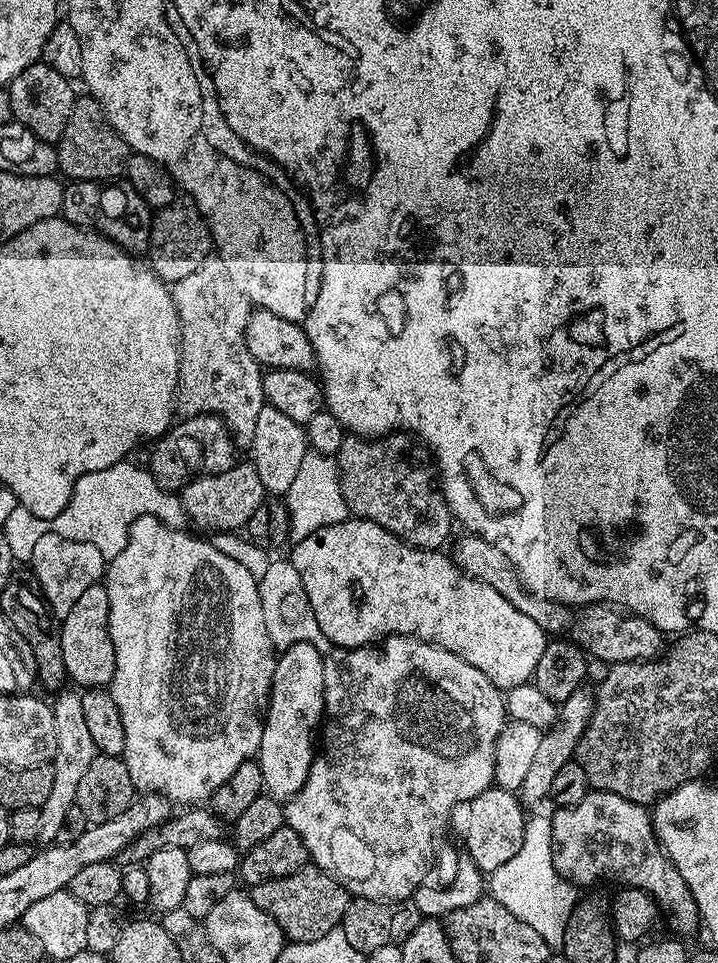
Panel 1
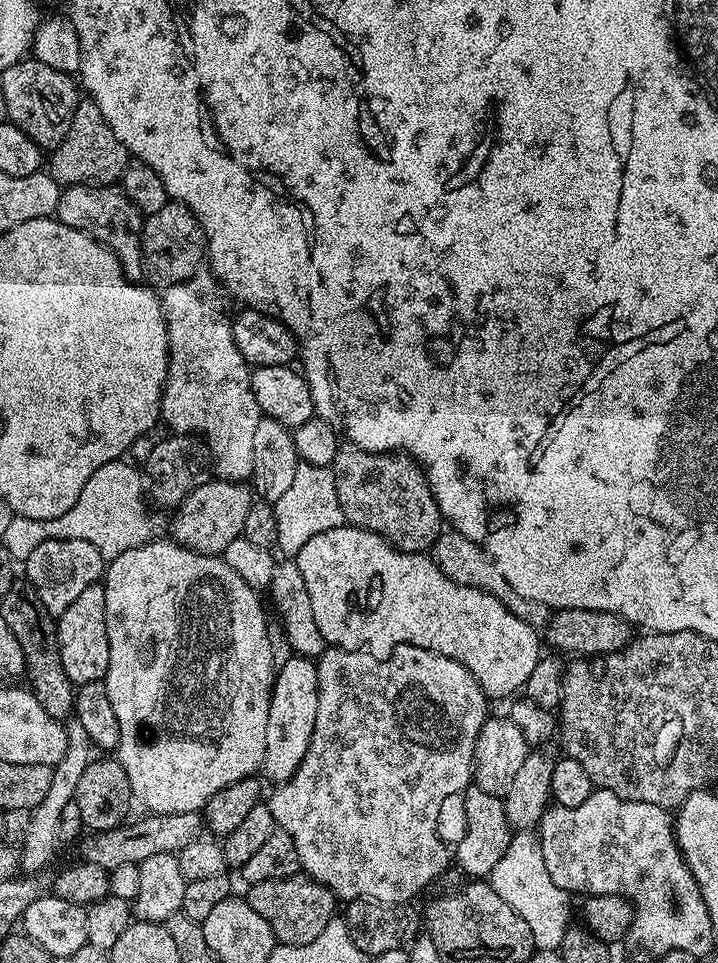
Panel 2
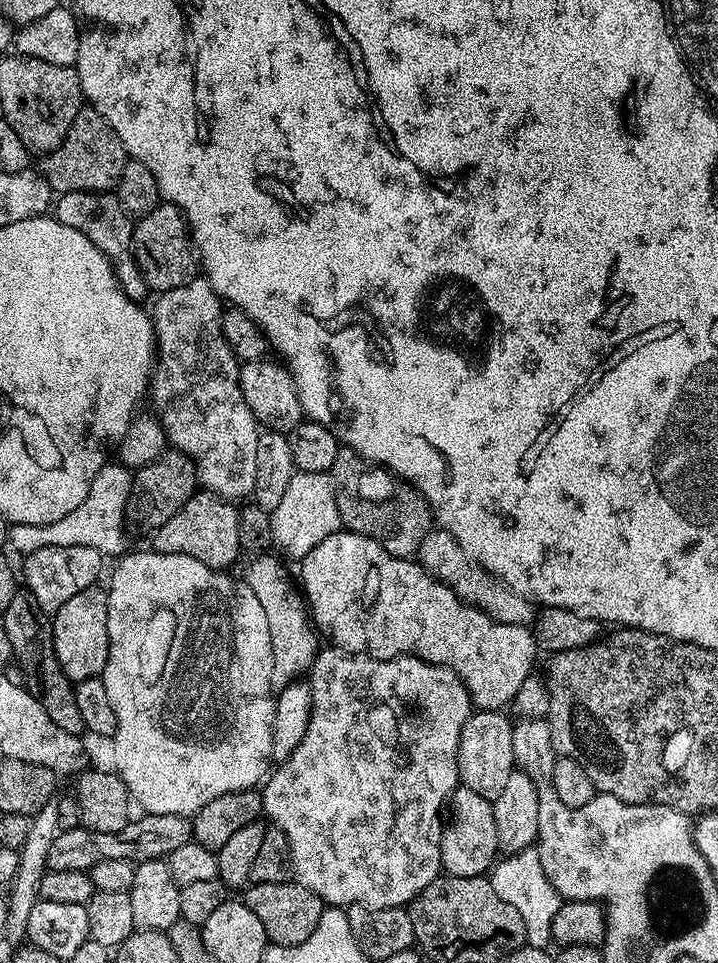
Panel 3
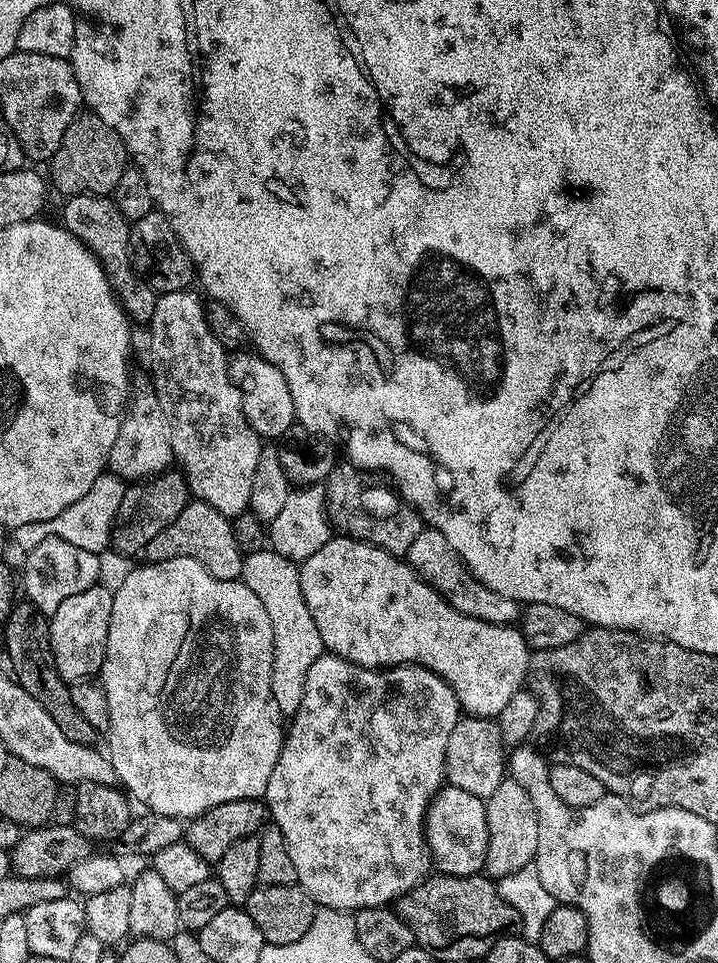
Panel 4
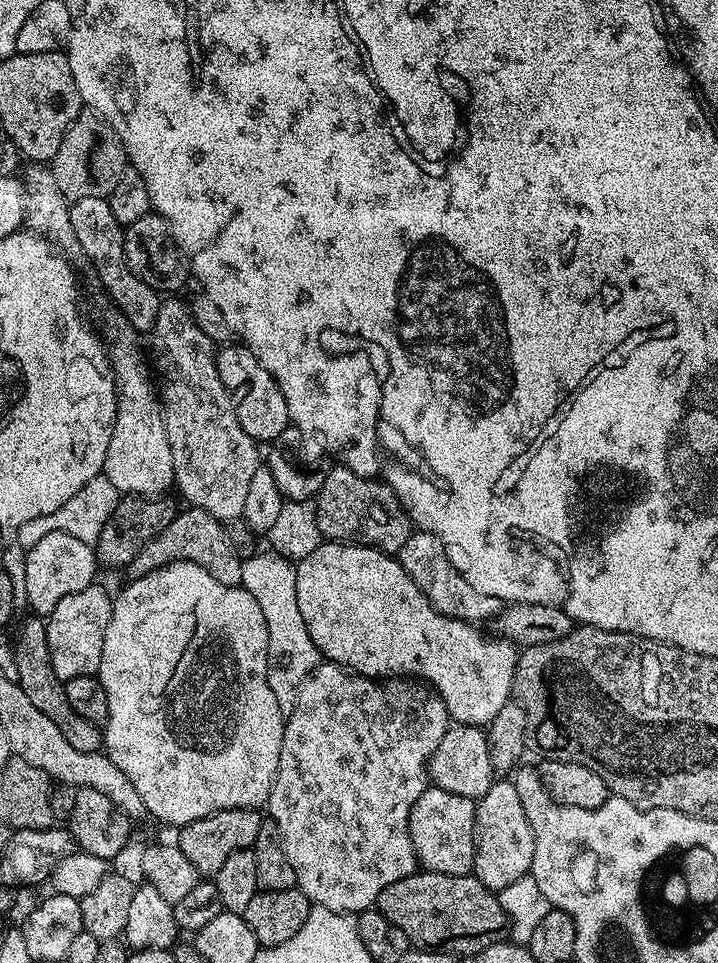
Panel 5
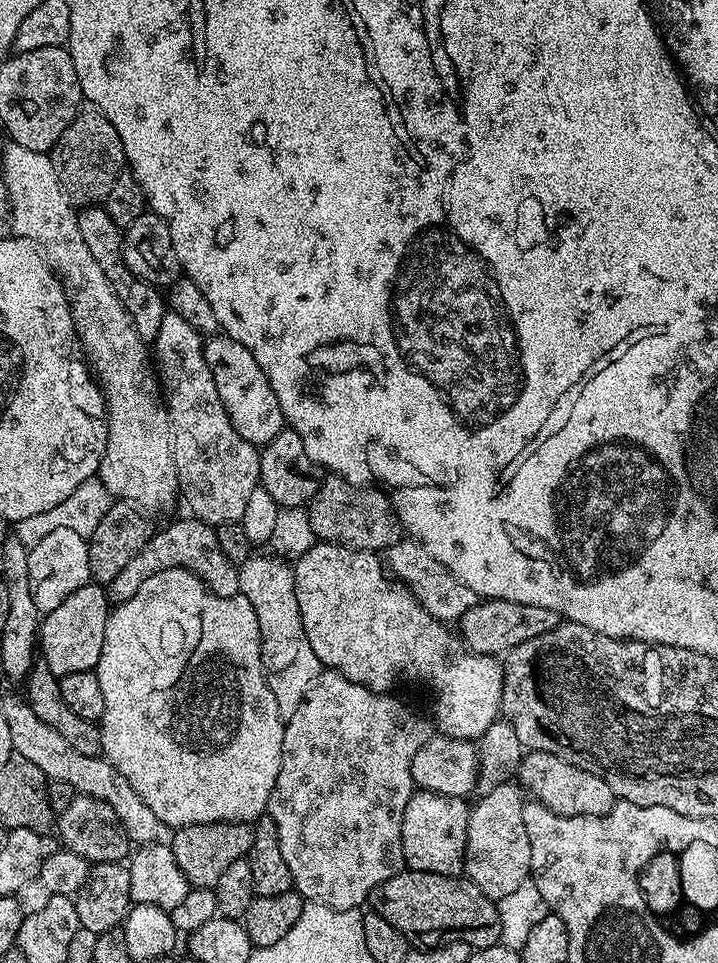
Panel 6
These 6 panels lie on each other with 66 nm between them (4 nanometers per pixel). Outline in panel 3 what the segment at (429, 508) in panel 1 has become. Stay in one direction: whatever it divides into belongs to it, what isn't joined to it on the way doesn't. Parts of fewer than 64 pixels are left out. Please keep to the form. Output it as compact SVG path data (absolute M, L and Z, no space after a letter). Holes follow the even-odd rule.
M341 447L330 473L336 491L340 523L349 532L376 540L390 554L415 557L422 538L434 527L432 509L427 500L410 484L392 475L387 468L363 460L353 448Z

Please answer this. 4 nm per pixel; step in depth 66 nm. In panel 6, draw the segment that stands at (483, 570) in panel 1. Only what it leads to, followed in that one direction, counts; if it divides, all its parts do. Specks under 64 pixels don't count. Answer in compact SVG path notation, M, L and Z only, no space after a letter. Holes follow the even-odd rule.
M401 538L386 550L386 568L389 573L400 583L407 586L414 594L414 598L436 620L445 622L459 622L466 610L473 608L478 603L478 597L470 586L466 586L438 558L434 558L423 548L417 540Z

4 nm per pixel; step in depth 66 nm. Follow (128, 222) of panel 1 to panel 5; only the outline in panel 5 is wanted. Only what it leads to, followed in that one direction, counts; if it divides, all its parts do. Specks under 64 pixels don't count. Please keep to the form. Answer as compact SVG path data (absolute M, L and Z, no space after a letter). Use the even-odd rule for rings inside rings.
M78 198L71 201L68 209L70 226L74 226L74 244L84 251L86 259L92 263L104 292L113 300L115 311L121 312L130 322L130 326L137 334L151 333L154 321L158 319L158 310L162 299L161 293L156 292L142 278L130 270L124 253L125 225L114 218L110 211L110 202L106 198Z

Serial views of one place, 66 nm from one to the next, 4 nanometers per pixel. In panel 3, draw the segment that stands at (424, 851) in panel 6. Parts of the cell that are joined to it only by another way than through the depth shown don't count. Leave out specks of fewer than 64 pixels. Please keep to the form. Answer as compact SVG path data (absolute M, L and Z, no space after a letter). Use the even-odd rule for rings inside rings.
M460 786L450 797L450 808L451 804L452 825L443 829L440 838L440 862L443 871L458 878L484 876L496 863L501 851L492 801L482 798L482 794L474 794L474 790Z

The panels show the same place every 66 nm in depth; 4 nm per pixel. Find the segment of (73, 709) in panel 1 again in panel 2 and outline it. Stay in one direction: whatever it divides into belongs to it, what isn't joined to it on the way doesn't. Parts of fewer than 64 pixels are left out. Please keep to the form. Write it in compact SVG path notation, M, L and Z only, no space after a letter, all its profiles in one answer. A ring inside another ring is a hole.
M75 718L69 719L66 724L66 754L55 764L50 778L50 791L46 798L38 802L38 806L32 809L30 818L30 831L26 834L26 842L20 848L20 870L24 874L40 874L43 868L48 867L56 856L56 851L62 848L58 838L58 822L62 819L62 810L66 802L70 802L76 795L76 787L86 771L86 766L94 759L94 745L90 734L86 734L82 722Z

